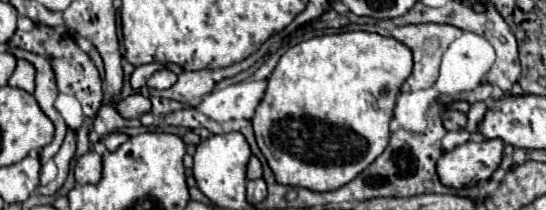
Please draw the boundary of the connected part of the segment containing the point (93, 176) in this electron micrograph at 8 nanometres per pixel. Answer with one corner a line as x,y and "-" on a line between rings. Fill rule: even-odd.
85,153
75,163
75,169
73,169
75,181
79,185
97,183
101,179
101,167
103,167
103,161
101,161
101,157
97,153

